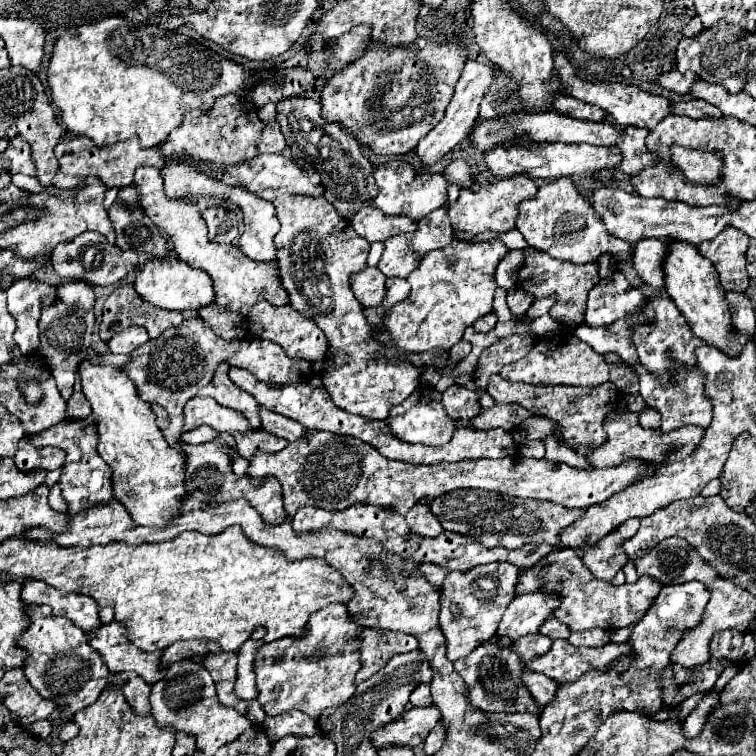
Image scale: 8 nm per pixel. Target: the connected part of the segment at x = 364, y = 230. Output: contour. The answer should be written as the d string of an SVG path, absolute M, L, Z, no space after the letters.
M365 206L361 208L353 220L351 220L353 230L369 240L369 242L385 242L387 238L401 234L401 232L413 232L415 222L405 216L389 216L375 206Z

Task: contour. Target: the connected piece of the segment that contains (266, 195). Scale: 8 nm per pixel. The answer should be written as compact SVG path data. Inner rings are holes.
M261 154L257 158L251 158L249 162L241 162L241 166L231 166L229 170L225 170L225 182L241 182L245 188L253 190L259 198L269 202L283 194L303 194L311 198L321 198L325 194L323 184L313 184L303 168L281 154Z

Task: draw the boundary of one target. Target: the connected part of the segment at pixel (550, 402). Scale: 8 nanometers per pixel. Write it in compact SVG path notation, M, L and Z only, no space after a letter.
M493 374L487 384L487 392L495 398L495 402L517 402L527 410L533 410L537 416L547 416L559 424L559 432L565 442L577 450L577 454L587 454L591 446L599 446L605 442L603 420L613 410L617 402L617 390L613 382L603 382L595 388L583 386L547 386L547 384L525 384L525 382L509 382L501 374Z

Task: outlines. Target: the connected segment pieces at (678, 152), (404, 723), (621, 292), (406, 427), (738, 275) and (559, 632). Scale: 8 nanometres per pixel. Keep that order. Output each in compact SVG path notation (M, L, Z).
M671 144L669 154L671 154L671 162L675 162L681 168L685 182L691 182L691 184L699 182L703 186L719 186L721 184L723 158L717 150L701 152L701 150L683 148L681 144Z
M435 706L429 708L411 708L395 722L389 722L377 728L371 734L371 744L375 750L383 746L417 746L439 722L439 710Z
M617 270L609 278L599 280L599 284L589 292L585 322L589 326L605 326L625 318L625 314L639 312L645 302L647 296L631 286L623 272Z
M419 386L407 400L403 400L399 406L393 406L385 422L391 426L391 432L397 438L431 446L447 444L455 432L455 422L445 412L445 406L441 406L441 392L437 392L433 386Z
M727 226L721 234L697 246L699 252L713 262L725 292L741 294L749 286L749 276L745 270L747 244L749 244L747 234L741 234L741 230Z
M547 618L547 620L541 624L539 634L549 636L551 640L557 640L557 638L569 638L571 630L569 630L565 624L561 624L557 618Z

